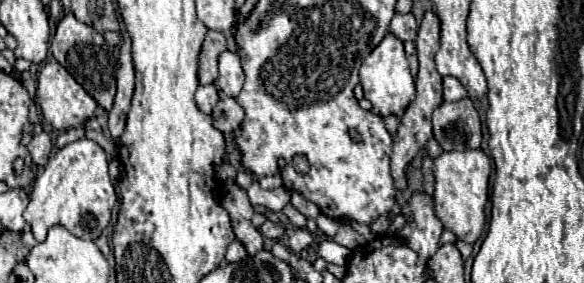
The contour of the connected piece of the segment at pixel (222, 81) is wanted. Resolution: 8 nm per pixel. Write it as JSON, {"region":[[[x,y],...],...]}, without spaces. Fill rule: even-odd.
{"region":[[[222,51],[218,59],[220,75],[216,79],[216,87],[222,89],[226,95],[236,97],[244,85],[244,71],[240,65],[240,57],[232,51]]]}

